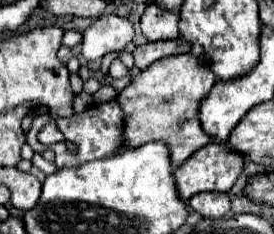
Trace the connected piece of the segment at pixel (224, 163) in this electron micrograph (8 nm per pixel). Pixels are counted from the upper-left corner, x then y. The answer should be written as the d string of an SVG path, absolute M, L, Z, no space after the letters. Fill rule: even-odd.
M210 143L210 145L202 147L200 151L196 151L190 159L186 159L174 171L174 177L176 177L182 201L188 201L192 195L202 193L202 191L228 193L234 187L234 183L238 181L238 177L242 175L244 167L246 167L246 159L242 159L242 155L238 155L238 151L234 151L228 143Z

